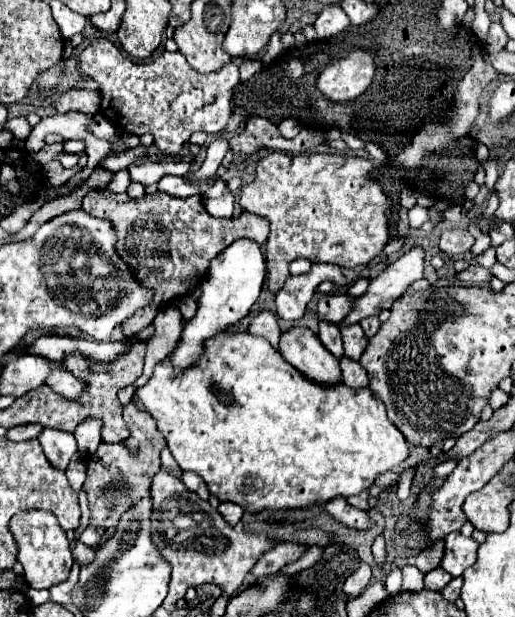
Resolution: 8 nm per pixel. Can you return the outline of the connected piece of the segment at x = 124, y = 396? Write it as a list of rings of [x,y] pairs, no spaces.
[[[165,305],[159,309],[157,317],[155,317],[155,327],[157,327],[157,335],[151,337],[147,341],[147,353],[145,353],[145,367],[143,367],[143,375],[141,375],[131,387],[123,387],[119,391],[119,401],[123,405],[127,405],[135,393],[135,389],[145,385],[147,379],[153,373],[153,367],[157,365],[157,361],[161,361],[169,351],[175,349],[179,335],[181,335],[181,313],[177,307],[173,305]]]

